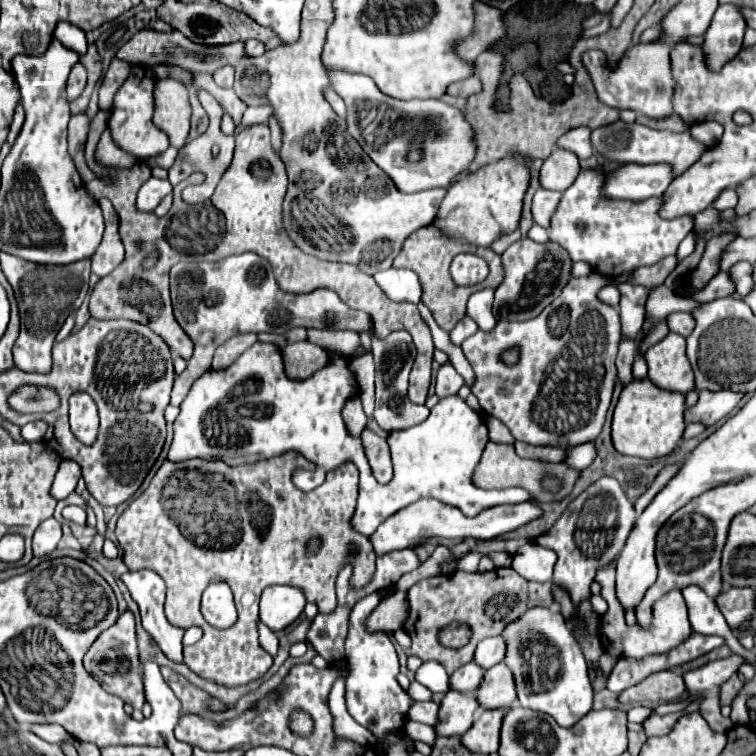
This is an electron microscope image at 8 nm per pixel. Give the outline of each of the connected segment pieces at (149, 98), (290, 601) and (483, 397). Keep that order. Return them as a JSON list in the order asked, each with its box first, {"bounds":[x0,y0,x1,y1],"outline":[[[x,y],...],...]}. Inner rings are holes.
[{"bounds":[110,65,170,161],"outline":[[[134,65],[130,69],[130,75],[124,81],[124,85],[118,89],[116,101],[112,103],[110,123],[114,123],[114,143],[140,161],[156,157],[170,147],[168,135],[162,129],[158,129],[152,121],[152,117],[154,117],[154,85],[156,85],[154,71]]]},{"bounds":[260,585,304,631],"outline":[[[292,585],[266,587],[260,597],[260,621],[272,631],[282,631],[300,617],[304,605],[302,589],[292,589]]]},{"bounds":[460,273,620,449],"outline":[[[600,273],[571,278],[562,293],[536,319],[526,323],[498,321],[492,331],[478,331],[460,345],[476,373],[472,393],[478,397],[480,407],[488,415],[500,419],[516,441],[528,445],[562,445],[562,449],[568,449],[598,437],[616,383],[614,357],[616,341],[620,339],[620,315],[614,307],[596,299],[596,293],[608,283],[610,279],[602,277]],[[508,349],[520,349],[518,363],[506,365],[502,361],[502,355]]]}]

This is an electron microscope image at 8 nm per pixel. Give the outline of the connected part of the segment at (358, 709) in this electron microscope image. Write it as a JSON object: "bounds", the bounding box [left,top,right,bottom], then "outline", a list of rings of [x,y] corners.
{"bounds":[345,591,412,747],"outline":[[[374,591],[362,601],[358,601],[349,616],[349,630],[345,641],[345,658],[350,663],[350,675],[346,679],[346,707],[348,713],[366,729],[374,733],[378,739],[378,747],[382,747],[382,737],[386,731],[396,731],[398,735],[404,735],[404,719],[412,705],[412,699],[406,695],[406,691],[398,685],[398,655],[392,645],[392,641],[386,633],[370,633],[364,627],[366,617],[372,613],[372,609],[378,605],[380,593]]]}

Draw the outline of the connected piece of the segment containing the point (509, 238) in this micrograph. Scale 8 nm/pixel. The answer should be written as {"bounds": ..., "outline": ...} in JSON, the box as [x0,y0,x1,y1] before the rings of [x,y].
{"bounds":[496,231,520,255],"outline":[[[514,231],[514,233],[510,233],[510,235],[504,235],[504,237],[500,237],[500,239],[496,239],[496,253],[498,255],[502,255],[514,241],[518,241],[520,239],[520,231]]]}

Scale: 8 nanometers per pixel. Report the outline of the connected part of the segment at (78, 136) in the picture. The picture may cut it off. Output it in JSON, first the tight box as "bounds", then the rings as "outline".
{"bounds":[68,115,94,183],"outline":[[[74,115],[70,119],[68,125],[68,153],[80,173],[80,177],[84,179],[84,183],[94,179],[94,173],[86,167],[84,163],[84,143],[86,143],[86,135],[88,135],[88,115]]]}

